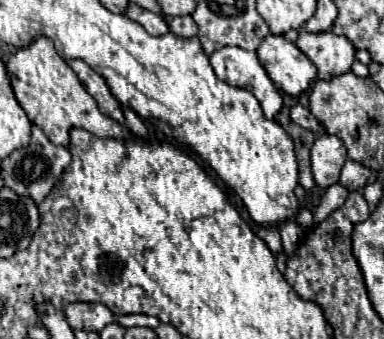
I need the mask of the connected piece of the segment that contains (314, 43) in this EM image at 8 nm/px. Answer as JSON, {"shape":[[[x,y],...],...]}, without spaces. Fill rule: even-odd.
{"shape":[[[300,32],[296,46],[316,64],[318,78],[328,80],[350,70],[354,58],[354,46],[348,38],[328,32]]]}

